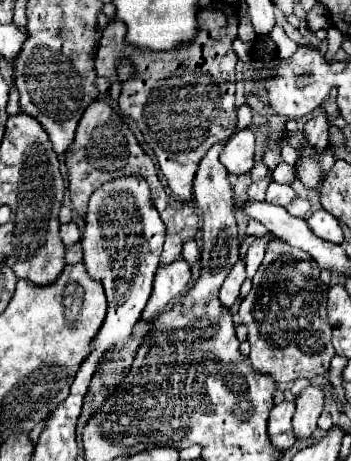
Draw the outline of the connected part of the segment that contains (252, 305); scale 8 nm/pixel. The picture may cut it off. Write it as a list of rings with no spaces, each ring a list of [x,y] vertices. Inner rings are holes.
[[[273,240],[267,246],[267,254],[253,276],[253,288],[251,292],[243,298],[239,306],[239,320],[249,328],[249,344],[251,344],[251,362],[253,366],[267,374],[273,376],[277,382],[289,382],[297,378],[313,378],[315,374],[323,374],[329,370],[329,362],[335,354],[331,346],[331,324],[327,320],[327,292],[329,286],[321,284],[319,280],[321,268],[307,256],[307,252],[299,248],[291,248],[283,240]]]

